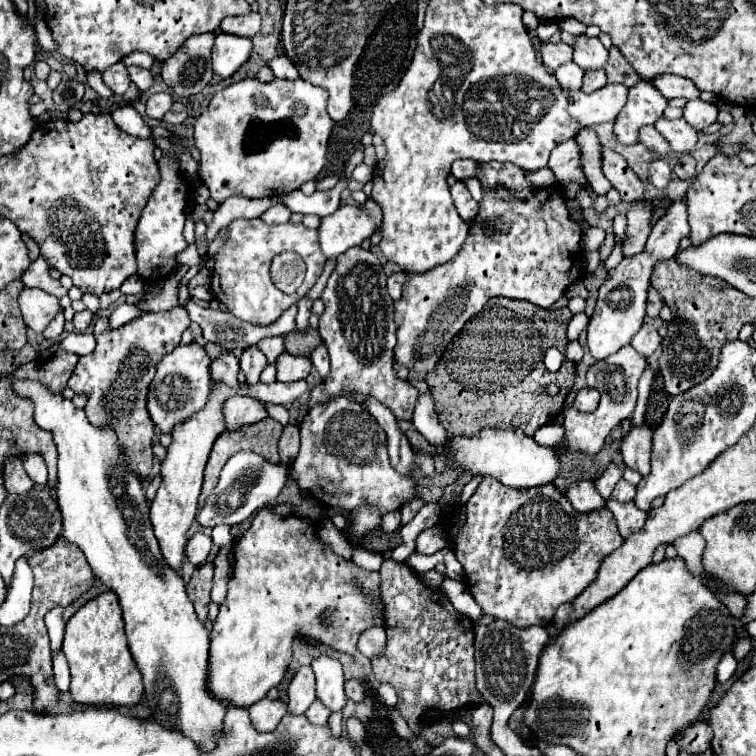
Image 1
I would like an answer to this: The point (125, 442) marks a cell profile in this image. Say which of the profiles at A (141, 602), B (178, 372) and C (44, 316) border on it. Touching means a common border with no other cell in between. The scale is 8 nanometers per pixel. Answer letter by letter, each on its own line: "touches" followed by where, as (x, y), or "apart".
A: touches (116, 441)
B: touches (151, 383)
C: apart

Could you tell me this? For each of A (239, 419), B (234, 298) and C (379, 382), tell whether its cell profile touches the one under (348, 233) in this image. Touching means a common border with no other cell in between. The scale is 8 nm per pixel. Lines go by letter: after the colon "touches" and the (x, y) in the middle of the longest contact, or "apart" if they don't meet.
A: apart
B: touches (318, 246)
C: touches (347, 250)

